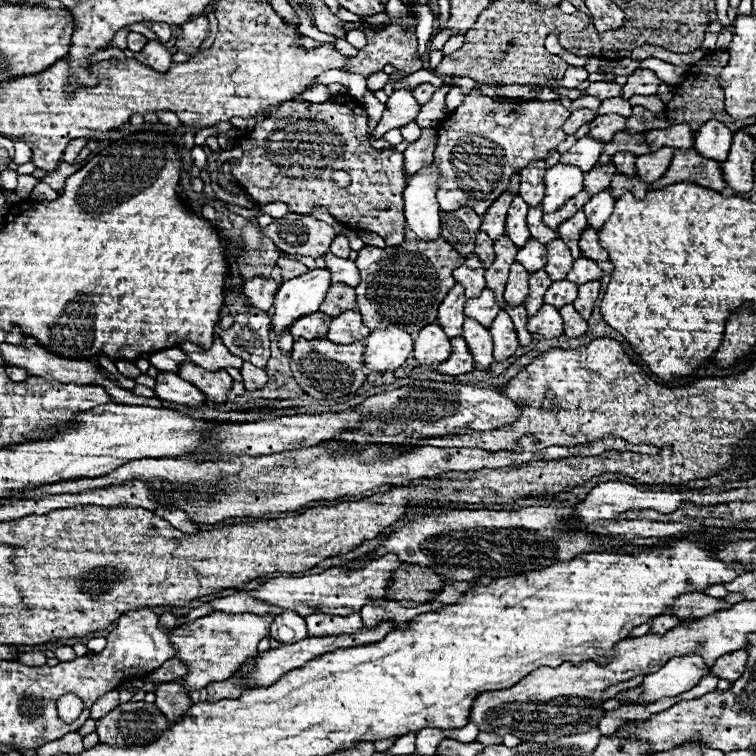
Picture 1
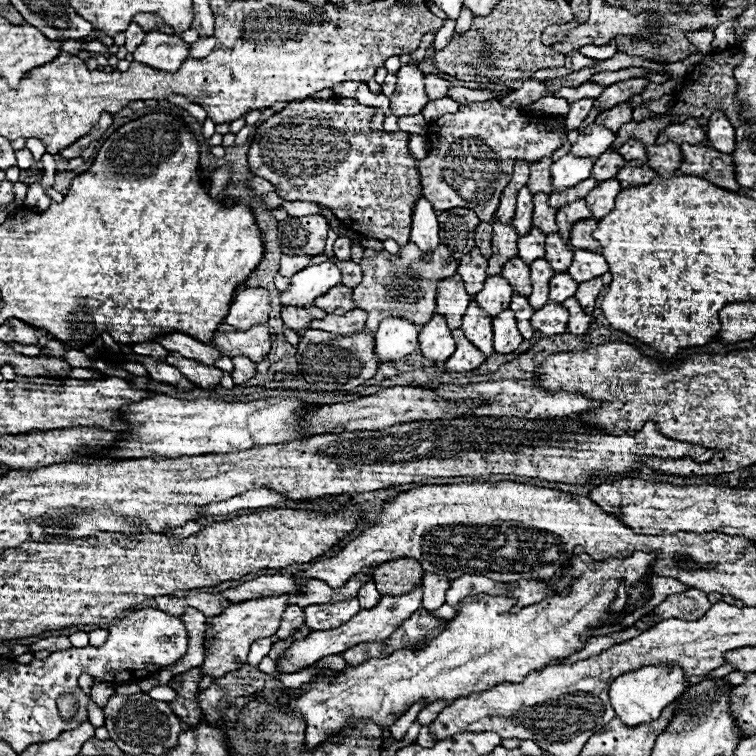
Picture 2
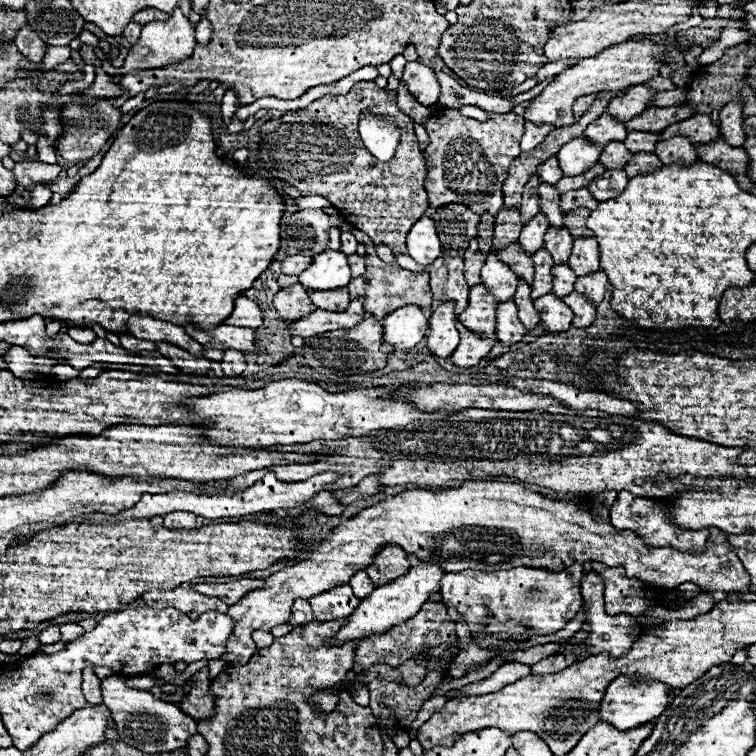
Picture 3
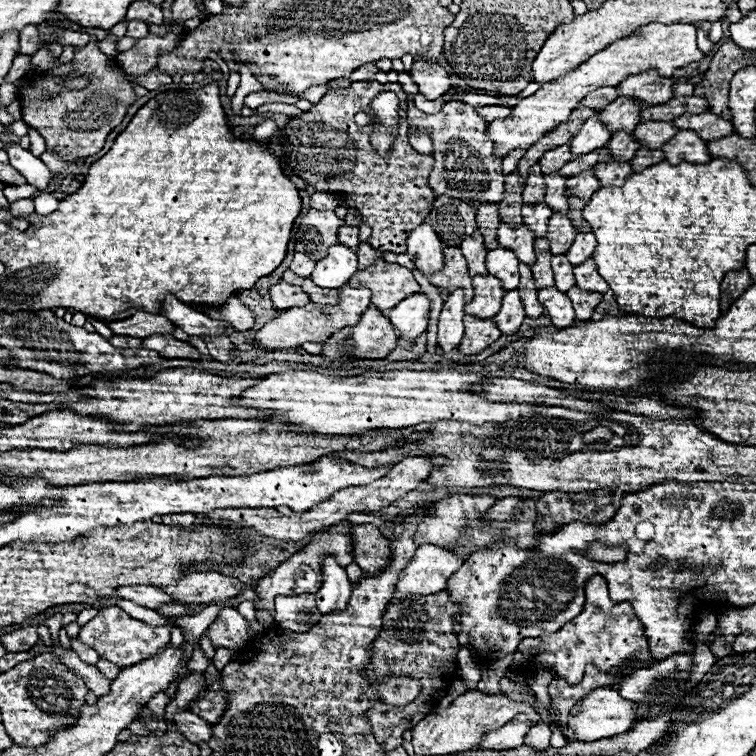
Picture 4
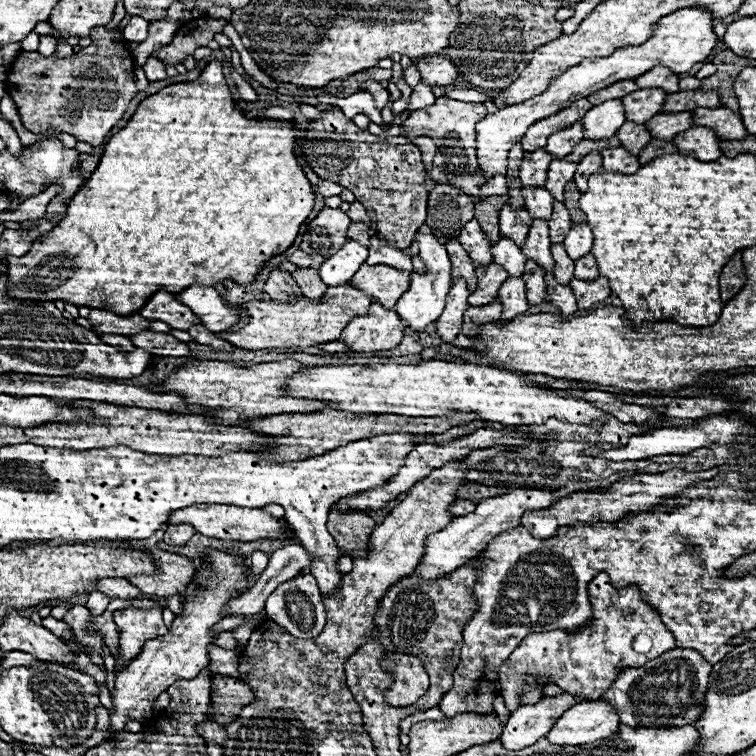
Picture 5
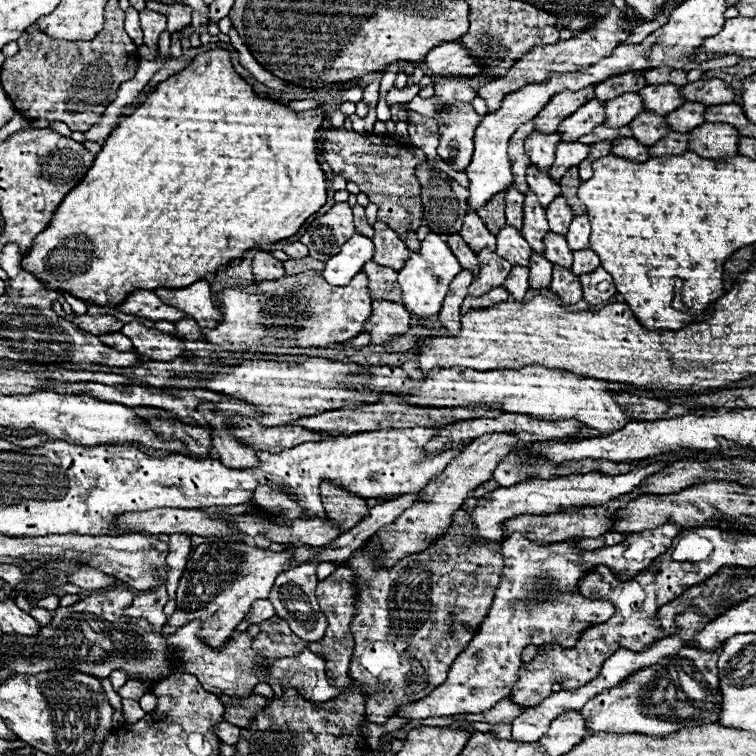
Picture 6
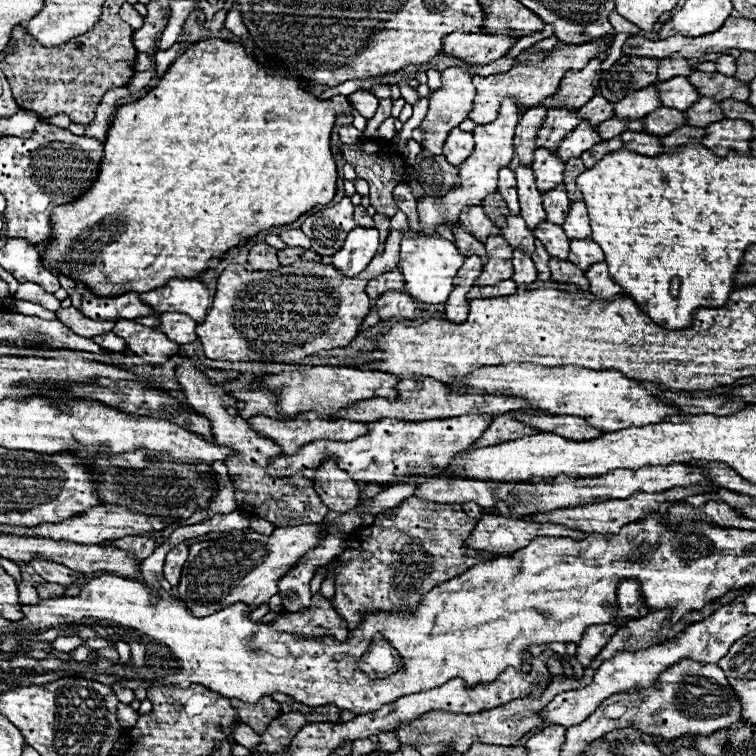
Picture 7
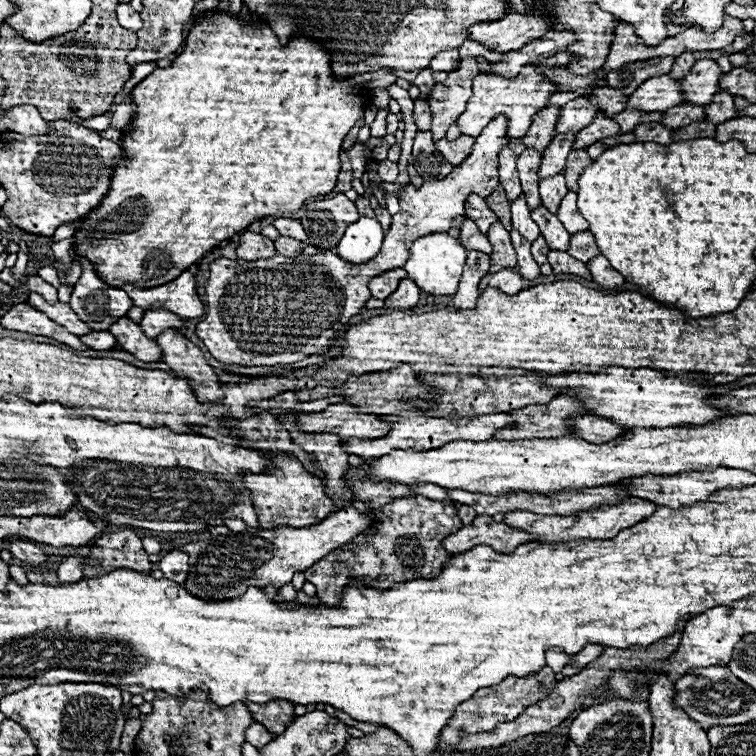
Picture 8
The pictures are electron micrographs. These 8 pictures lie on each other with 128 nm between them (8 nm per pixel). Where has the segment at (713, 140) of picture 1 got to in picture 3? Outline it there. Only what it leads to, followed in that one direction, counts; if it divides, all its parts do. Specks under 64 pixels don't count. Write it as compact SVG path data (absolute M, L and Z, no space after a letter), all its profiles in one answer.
M730 102L718 112L718 128L720 128L720 138L728 142L734 148L740 148L744 144L744 128L742 128L742 104L740 102Z

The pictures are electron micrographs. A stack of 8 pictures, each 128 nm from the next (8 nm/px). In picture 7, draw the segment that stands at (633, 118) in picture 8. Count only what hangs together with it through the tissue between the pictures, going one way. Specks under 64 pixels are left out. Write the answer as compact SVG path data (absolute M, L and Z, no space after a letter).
M610 118L610 120L604 120L596 132L602 140L610 140L614 136L620 136L622 132L626 132L626 126L628 126L628 120L618 120L618 118Z

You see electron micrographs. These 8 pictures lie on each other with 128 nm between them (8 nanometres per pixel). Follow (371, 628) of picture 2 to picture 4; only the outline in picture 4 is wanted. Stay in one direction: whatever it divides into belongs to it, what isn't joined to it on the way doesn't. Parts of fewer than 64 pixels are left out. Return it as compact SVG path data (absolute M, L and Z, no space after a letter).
M434 544L420 546L408 566L400 572L390 604L444 590L446 580L460 568L460 564L462 556L450 550L442 550Z

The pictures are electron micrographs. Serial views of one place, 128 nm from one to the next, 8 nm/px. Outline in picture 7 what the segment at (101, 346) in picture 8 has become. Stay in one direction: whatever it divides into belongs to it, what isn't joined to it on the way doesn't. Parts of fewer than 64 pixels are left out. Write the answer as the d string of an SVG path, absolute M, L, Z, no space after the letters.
M114 332L108 334L100 334L96 338L92 338L96 344L100 344L102 348L108 348L110 352L124 352L126 350L126 340L122 340L120 336L116 336Z

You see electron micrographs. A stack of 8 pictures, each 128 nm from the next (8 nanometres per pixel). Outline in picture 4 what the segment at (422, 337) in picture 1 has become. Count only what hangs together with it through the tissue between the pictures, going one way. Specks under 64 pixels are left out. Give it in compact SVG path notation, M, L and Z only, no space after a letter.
M454 290L448 294L440 320L438 320L438 348L444 352L454 350L464 336L464 292Z

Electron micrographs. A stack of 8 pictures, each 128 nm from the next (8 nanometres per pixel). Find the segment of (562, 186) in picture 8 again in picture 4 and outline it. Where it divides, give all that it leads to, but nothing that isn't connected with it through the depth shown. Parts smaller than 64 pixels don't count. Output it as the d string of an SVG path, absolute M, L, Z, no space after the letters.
M552 214L550 224L548 224L548 240L550 240L550 252L556 254L566 254L572 240L576 238L574 226L566 216Z

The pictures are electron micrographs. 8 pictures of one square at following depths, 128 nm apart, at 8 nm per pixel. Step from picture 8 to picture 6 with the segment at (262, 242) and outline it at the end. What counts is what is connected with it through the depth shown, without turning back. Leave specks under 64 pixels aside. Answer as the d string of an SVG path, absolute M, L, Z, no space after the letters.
M256 252L254 260L252 260L252 270L254 270L254 278L256 282L268 282L268 280L280 280L286 276L282 262L276 260L272 254L268 252Z

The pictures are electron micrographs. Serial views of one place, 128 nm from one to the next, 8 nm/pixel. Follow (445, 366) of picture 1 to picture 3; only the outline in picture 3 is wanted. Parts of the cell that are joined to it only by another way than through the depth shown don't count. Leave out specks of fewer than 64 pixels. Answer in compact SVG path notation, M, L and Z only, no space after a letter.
M458 322L458 332L460 332L460 344L454 350L454 354L450 356L450 360L460 368L476 366L496 344L496 338L484 340L484 338L472 334L470 330L466 330L460 322Z

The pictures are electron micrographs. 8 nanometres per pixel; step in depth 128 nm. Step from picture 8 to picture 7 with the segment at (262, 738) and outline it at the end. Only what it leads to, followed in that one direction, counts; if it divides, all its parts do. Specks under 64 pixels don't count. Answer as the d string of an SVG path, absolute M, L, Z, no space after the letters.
M238 724L232 730L232 736L234 736L236 744L246 746L246 748L254 748L254 744L258 744L258 734L250 726L246 726L246 724Z

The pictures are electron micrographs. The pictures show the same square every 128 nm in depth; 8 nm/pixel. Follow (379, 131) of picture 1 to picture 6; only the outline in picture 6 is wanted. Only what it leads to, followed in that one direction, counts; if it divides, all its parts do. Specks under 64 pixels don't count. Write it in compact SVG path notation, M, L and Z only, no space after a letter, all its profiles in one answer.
M446 42L432 48L424 58L426 68L432 76L448 76L448 78L462 78L462 76L478 76L482 66L476 64L476 58L466 52L460 42Z

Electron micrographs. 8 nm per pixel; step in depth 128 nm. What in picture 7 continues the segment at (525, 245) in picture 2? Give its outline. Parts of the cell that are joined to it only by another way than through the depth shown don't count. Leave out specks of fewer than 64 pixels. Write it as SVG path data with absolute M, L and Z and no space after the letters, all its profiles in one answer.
M538 148L534 152L532 170L534 170L534 178L536 178L536 188L540 194L554 190L558 184L562 184L562 168L564 168L564 164L548 150Z

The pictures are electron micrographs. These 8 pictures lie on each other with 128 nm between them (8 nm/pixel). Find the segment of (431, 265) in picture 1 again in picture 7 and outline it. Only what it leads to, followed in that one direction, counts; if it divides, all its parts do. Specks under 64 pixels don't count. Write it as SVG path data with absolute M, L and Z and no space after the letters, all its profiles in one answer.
M398 268L394 270L388 270L376 278L372 278L366 286L366 294L376 300L378 296L390 292L390 290L404 290L404 280L402 280L402 274L398 272Z

